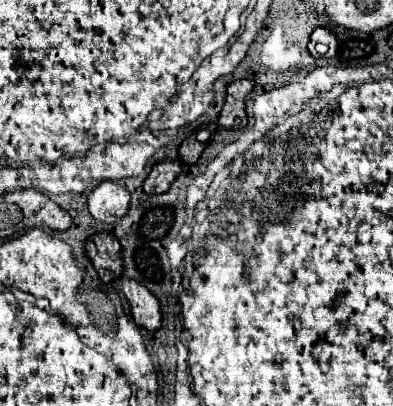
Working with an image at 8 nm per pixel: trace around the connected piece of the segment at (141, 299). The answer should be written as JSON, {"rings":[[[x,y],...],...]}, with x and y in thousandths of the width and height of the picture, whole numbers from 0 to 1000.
{"rings":[[[316,682],[295,687],[285,702],[321,727],[321,736],[331,746],[336,786],[351,805],[366,805],[366,810],[382,810],[382,815],[407,805],[407,796],[412,796],[407,746],[366,702],[356,702],[351,692],[316,687]]]}

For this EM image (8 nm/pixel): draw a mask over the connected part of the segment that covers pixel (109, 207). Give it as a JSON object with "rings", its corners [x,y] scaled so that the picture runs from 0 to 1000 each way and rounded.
{"rings":[[[265,446],[224,480],[224,520],[244,544],[290,549],[326,520],[331,475],[300,456]]]}

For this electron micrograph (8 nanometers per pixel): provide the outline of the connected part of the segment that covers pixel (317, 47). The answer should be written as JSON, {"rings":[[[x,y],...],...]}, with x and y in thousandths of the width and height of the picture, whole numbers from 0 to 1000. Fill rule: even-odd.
{"rings":[[[804,67],[794,76],[784,126],[789,126],[794,140],[830,140],[830,145],[850,140],[855,126],[860,126],[860,106],[855,106],[850,81],[830,67]]]}

